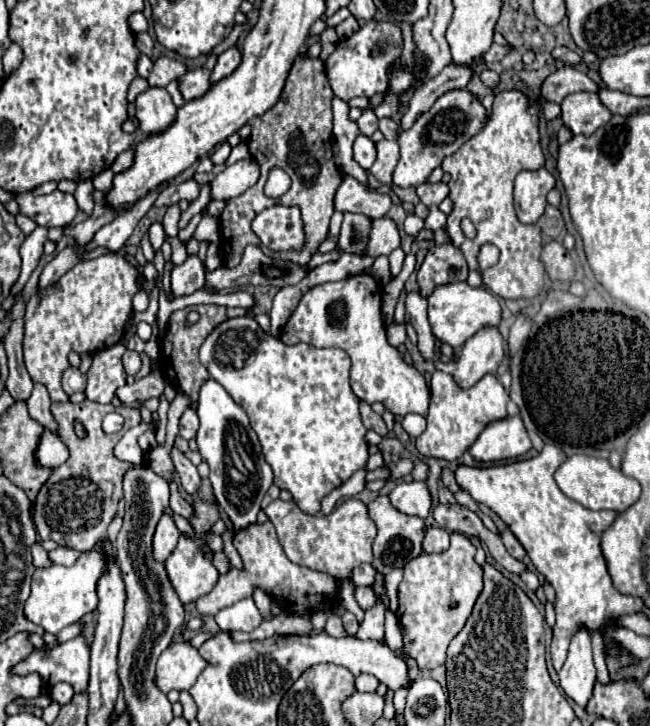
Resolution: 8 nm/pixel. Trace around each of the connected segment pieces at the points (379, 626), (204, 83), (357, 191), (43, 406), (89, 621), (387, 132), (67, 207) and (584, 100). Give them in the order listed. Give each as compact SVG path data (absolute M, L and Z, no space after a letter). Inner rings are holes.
M377 598L375 606L365 610L365 618L359 626L357 638L373 638L373 640L383 640L383 622L385 622L385 602Z
M211 56L205 66L197 68L197 70L189 70L179 78L179 92L185 100L195 100L205 96L205 92L209 92L211 84L209 84L209 76L215 68L215 58Z
M351 176L343 178L341 186L335 192L335 210L339 212L353 212L353 214L365 214L369 218L381 218L389 212L391 206L393 200L389 194L369 190Z
M35 384L29 400L27 400L27 406L29 406L29 414L33 420L37 420L41 426L49 428L49 430L55 430L57 424L49 412L49 406L51 406L51 398L47 394L47 388L43 384Z
M97 610L85 614L77 624L81 624L81 636L85 636L85 642L89 646L93 646L93 632L95 632L95 626L97 626Z
M381 118L381 120L379 120L379 130L383 132L383 136L385 136L387 140L397 138L397 132L399 132L397 124L395 124L391 118Z
M59 190L47 196L33 196L31 192L23 192L17 194L17 202L21 206L21 214L29 216L43 228L71 224L79 210L73 194L63 194Z
M595 92L569 94L561 102L561 120L573 134L593 134L611 118L611 112L599 102Z

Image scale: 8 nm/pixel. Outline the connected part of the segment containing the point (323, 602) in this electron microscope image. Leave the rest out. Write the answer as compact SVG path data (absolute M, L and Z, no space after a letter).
M271 522L251 524L251 526L243 528L243 530L239 530L235 534L235 538L233 538L233 544L235 544L235 548L239 550L239 554L243 558L245 572L239 572L239 570L233 568L231 572L219 576L217 586L209 594L197 598L197 602L195 602L197 612L201 616L215 616L221 608L231 606L231 604L235 604L235 602L239 602L243 598L249 598L253 588L257 588L257 586L261 590L265 590L267 594L271 592L281 602L283 608L287 608L289 612L295 612L295 614L309 614L313 610L331 606L333 602L329 602L329 600L337 598L339 582L335 578L323 574L323 572L315 572L311 568L303 568L299 564L293 564L285 556L283 548L281 548L281 544L277 540L277 532L275 532Z

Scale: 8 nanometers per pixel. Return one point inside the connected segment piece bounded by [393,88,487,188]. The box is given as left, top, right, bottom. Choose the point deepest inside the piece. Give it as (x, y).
(458, 115)

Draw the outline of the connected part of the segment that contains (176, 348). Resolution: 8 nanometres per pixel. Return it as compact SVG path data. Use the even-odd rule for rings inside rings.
M189 306L189 308L177 310L171 314L169 326L167 326L169 330L167 330L167 334L163 338L163 346L161 346L159 364L165 372L165 376L171 376L171 384L175 384L177 390L181 390L183 394L187 394L191 398L190 408L193 410L197 409L197 394L199 394L201 384L209 378L209 372L205 372L205 366L201 366L201 362L197 360L197 352L199 352L203 340L223 320L233 318L233 316L243 316L243 314L247 314L245 308L225 308L225 306ZM191 310L197 310L201 314L201 318L193 326L187 326L187 314Z

